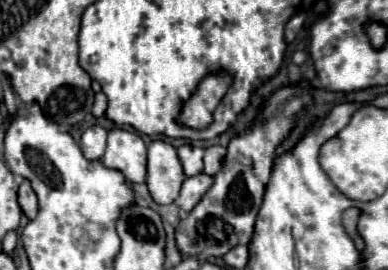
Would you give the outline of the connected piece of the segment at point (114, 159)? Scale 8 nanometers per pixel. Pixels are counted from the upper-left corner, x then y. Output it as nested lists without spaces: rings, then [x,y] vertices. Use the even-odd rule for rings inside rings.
[[[125,128],[109,130],[107,150],[101,158],[107,168],[119,170],[129,184],[145,182],[147,168],[147,148],[139,134]]]

